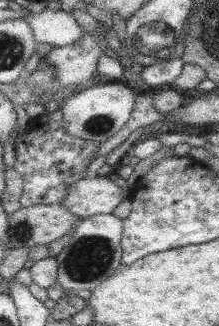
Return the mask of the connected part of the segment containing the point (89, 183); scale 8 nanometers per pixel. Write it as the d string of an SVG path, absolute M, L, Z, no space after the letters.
M97 176L81 179L68 186L62 207L77 218L85 219L99 213L111 213L130 196L130 191L121 189L115 183L115 176Z

